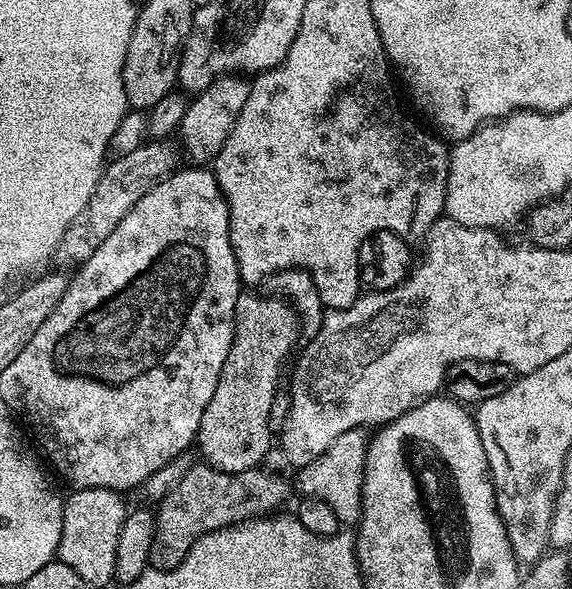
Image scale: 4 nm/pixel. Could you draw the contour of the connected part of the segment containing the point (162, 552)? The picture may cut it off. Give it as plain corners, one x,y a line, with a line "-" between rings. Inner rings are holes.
194,464
186,472
186,476
179,481
179,485
174,487
158,505
155,507
156,531
152,541
152,551
148,557
151,569
154,570
173,570
186,560
190,548
199,538
207,538
215,530
224,530
227,526
237,526
239,522
247,522
250,518
268,516
284,502
284,497
288,494
288,486
282,479
272,479
273,476
267,469
257,468
247,470
241,474
227,474
221,470
207,464

